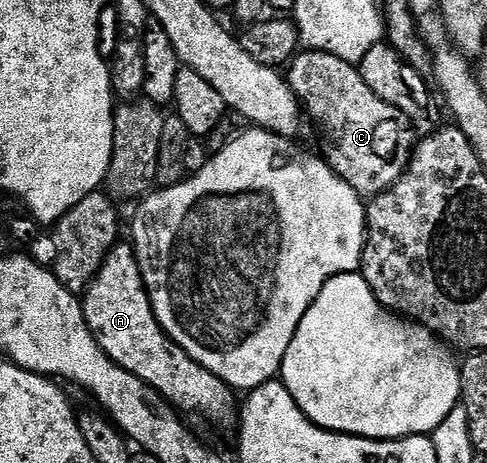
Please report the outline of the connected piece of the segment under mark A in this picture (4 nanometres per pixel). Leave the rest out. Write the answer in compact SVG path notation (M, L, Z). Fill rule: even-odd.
M118 243L108 252L98 275L83 294L82 304L84 318L94 339L113 363L145 381L177 410L185 414L201 413L210 424L221 425L224 429L237 428L237 394L231 385L218 379L218 375L190 359L190 355L166 335L152 310L136 251L131 244Z

